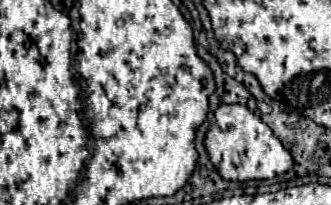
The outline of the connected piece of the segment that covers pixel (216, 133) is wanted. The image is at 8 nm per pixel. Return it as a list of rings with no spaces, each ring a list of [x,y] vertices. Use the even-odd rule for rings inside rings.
[[[221,104],[215,110],[215,122],[205,136],[205,148],[225,180],[267,180],[293,168],[291,152],[281,144],[273,130],[243,104]]]

